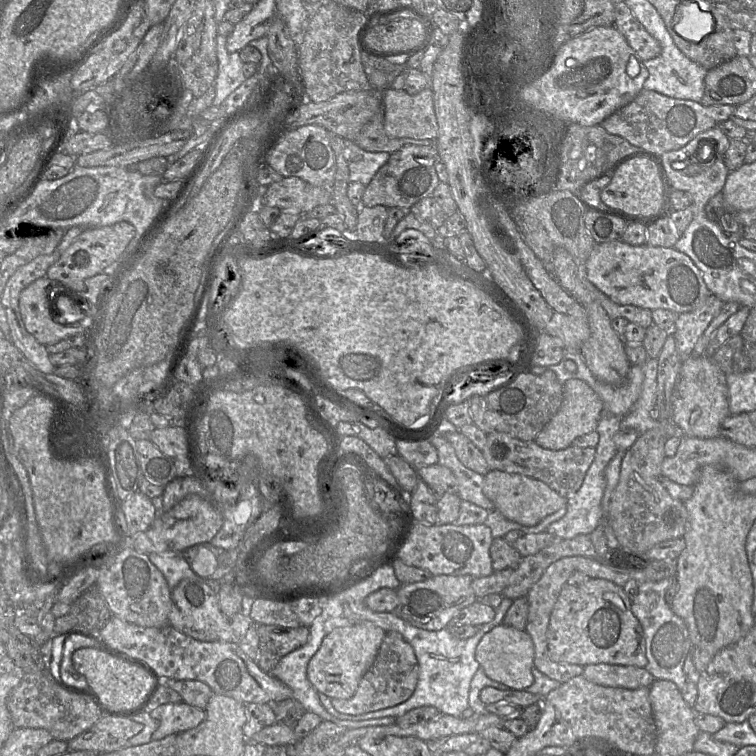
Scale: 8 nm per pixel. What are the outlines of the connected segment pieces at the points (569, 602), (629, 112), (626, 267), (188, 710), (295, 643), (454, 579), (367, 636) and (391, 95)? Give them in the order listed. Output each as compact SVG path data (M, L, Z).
M574 572L562 586L550 615L547 630L550 659L583 667L606 663L645 668L644 633L631 605L623 587L606 579Z
M643 89L630 103L606 118L601 125L641 149L662 155L685 146L699 133L731 118L736 106L704 106L699 102L675 99L656 91Z
M622 239L597 243L586 261L586 272L588 280L619 305L634 305L650 310L667 309L679 314L695 310L711 294L702 272L693 260L674 247L665 248L648 244L633 246Z
M185 702L163 704L153 709L150 715L160 721L160 726L153 733L152 740L160 740L168 735L179 734L197 727L206 719L206 709Z
M261 624L257 626L259 635L258 666L266 673L278 664L280 659L290 652L304 646L310 638L308 626L297 628Z
M433 575L421 582L401 584L396 590L399 603L393 613L413 626L430 631L447 628L452 618L478 599L473 592L470 575Z
M371 621L338 627L327 634L307 666L307 677L314 688L331 699L350 699L365 672L373 664L386 631Z
M426 87L417 94L410 94L404 88L382 92L382 107L385 116L385 131L395 138L436 139L438 137L437 98L433 87Z

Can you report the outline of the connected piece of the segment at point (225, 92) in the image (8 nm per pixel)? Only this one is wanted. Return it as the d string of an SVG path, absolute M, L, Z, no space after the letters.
M225 20L218 25L217 56L219 69L215 81L216 96L213 105L221 105L247 79L243 72L244 62L240 52L230 52L228 49L228 38L233 30L234 26Z

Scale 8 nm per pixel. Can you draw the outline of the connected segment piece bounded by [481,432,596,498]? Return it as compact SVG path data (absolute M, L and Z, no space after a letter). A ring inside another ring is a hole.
M504 432L487 434L486 444L481 451L489 470L517 473L538 479L565 498L570 498L579 490L596 455L596 447L571 445L563 450L550 450L540 447L535 440L520 440Z

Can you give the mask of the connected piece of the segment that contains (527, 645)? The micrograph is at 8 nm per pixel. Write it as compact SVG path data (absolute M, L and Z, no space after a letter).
M504 623L487 632L475 649L475 658L485 674L492 680L513 690L526 690L534 682L534 644L525 630Z

